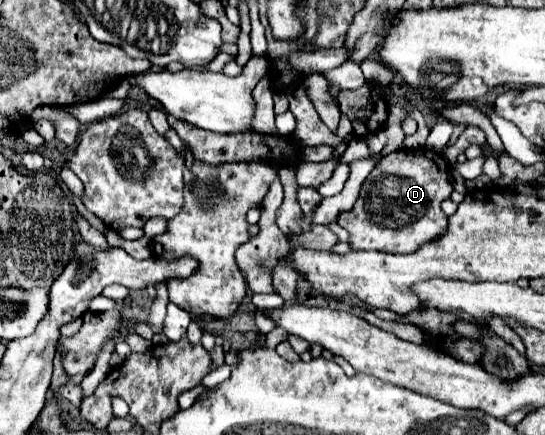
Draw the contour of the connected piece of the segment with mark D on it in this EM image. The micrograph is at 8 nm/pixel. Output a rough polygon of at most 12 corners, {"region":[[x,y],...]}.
{"region":[[400,149],[338,217],[354,251],[412,253],[448,225],[452,171]]}

